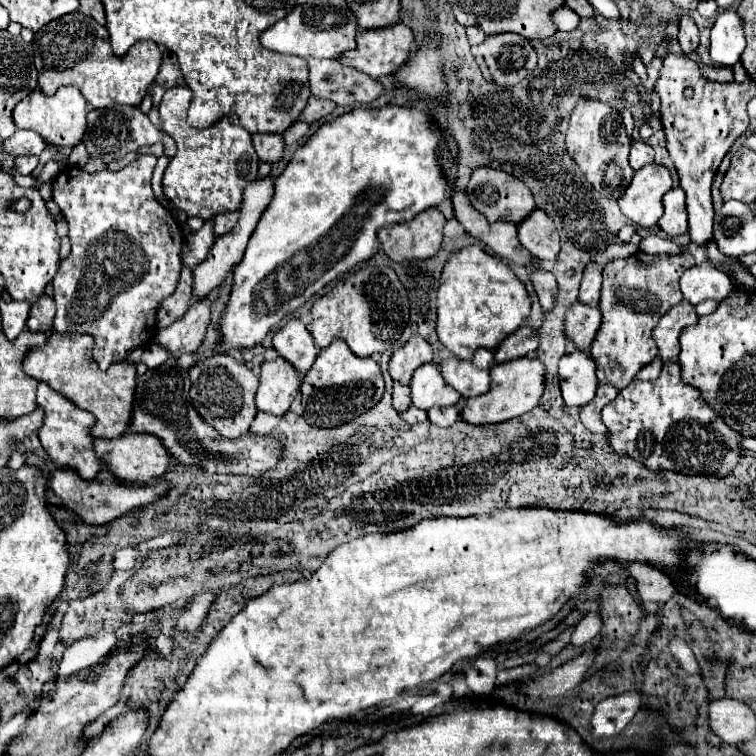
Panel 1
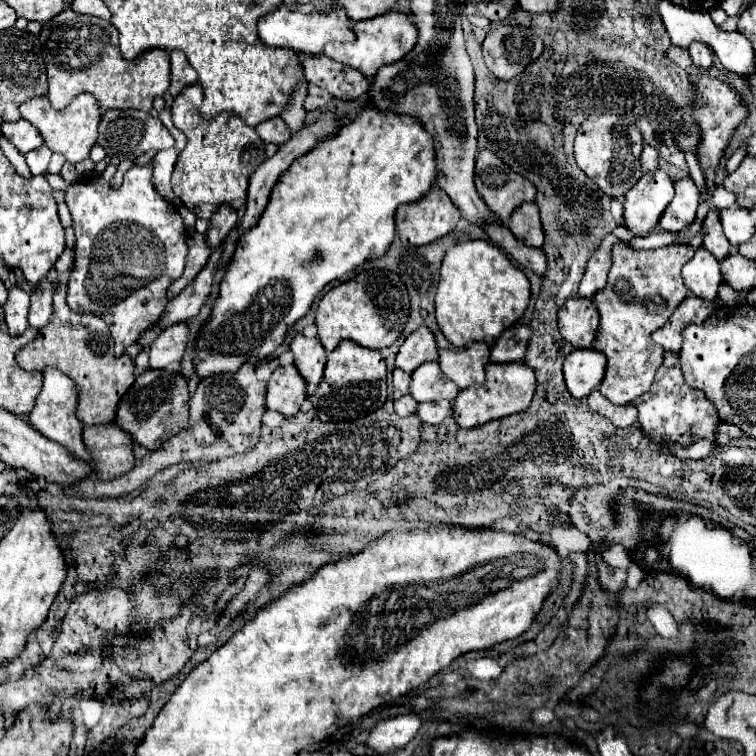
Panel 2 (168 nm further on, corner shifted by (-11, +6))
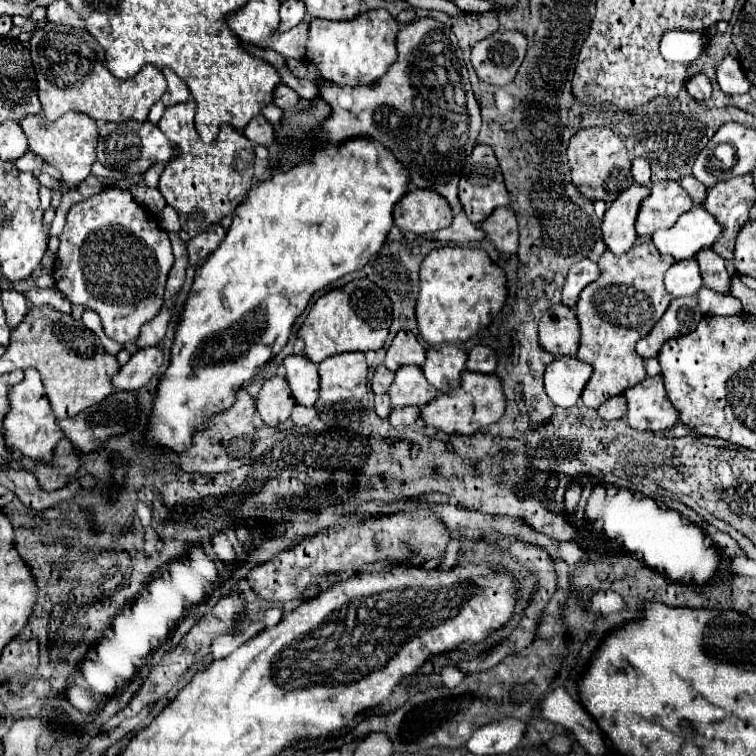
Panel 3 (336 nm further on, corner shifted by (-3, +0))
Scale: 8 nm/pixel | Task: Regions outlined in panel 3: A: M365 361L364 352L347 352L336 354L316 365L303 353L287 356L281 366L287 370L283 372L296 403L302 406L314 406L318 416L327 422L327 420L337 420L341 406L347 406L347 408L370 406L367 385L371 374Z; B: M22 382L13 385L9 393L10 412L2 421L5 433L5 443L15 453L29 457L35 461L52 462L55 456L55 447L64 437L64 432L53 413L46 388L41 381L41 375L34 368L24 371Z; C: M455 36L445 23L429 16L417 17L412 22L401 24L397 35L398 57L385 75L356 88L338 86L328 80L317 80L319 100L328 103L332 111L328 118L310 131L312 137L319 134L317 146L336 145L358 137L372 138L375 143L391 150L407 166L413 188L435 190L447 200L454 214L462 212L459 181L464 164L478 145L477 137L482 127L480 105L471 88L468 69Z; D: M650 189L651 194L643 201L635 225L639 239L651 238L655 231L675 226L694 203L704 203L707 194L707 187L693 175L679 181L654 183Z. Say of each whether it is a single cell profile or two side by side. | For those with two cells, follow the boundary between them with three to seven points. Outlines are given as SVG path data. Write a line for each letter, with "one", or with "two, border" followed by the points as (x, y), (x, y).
A: two, border (318, 365), (319, 386), (314, 405)
B: one
C: one
D: two, border (679, 181), (678, 183), (694, 202)

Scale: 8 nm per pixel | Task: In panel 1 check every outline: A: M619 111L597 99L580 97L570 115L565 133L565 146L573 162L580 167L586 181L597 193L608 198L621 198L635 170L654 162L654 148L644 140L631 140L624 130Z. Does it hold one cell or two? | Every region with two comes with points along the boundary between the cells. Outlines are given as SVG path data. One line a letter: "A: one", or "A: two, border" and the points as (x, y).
A: two, border (631, 140), (628, 163), (634, 170)

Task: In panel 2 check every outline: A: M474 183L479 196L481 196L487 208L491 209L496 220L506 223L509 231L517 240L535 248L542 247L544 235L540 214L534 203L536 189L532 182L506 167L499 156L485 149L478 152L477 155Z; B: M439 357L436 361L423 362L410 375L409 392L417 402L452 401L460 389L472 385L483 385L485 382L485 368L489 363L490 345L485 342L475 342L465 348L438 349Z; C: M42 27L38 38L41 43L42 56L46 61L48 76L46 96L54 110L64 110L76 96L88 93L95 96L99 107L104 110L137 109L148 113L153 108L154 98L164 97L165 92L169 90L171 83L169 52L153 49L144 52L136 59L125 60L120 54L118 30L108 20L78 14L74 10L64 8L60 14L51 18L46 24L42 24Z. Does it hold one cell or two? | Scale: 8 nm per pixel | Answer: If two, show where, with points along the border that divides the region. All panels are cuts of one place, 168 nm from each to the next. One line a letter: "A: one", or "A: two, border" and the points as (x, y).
A: two, border (533, 203), (521, 203), (508, 216), (505, 220), (506, 222)
B: two, border (437, 360), (440, 371), (459, 389)
C: one

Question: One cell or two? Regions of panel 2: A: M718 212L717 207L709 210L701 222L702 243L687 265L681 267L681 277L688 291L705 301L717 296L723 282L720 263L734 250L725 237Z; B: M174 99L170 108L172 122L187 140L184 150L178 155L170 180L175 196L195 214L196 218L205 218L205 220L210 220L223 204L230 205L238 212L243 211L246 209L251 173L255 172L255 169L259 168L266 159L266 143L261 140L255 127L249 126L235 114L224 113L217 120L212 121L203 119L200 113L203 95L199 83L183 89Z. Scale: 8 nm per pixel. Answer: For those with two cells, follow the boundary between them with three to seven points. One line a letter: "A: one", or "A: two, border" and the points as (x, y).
A: two, border (701, 243), (710, 253), (720, 262)
B: one

